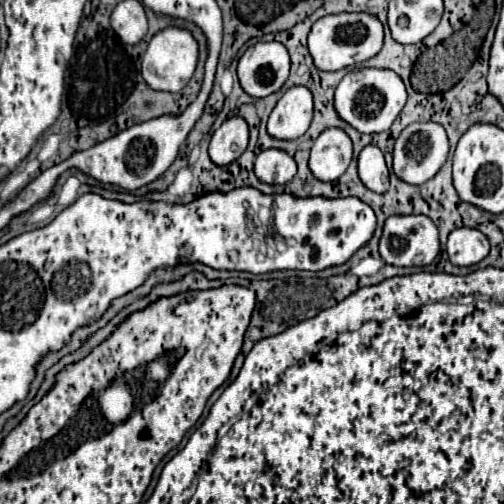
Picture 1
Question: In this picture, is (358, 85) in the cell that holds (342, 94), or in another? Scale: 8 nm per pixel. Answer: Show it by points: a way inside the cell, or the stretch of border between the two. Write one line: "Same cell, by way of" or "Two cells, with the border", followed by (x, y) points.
Same cell, by way of (350, 92)

